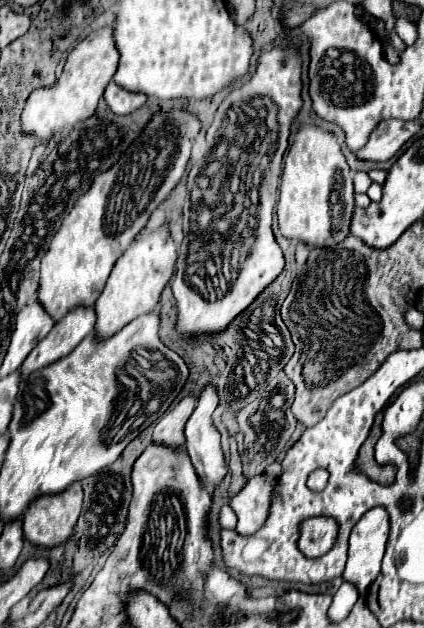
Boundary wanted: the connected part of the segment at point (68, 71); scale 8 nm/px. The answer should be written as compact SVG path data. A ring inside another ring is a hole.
M112 26L100 28L80 40L76 48L70 52L62 76L56 80L54 86L40 86L36 88L22 110L22 134L24 136L38 136L38 138L52 138L62 130L72 130L76 124L90 118L96 110L98 100L104 94L106 84L112 80L118 68L118 50L112 38Z

